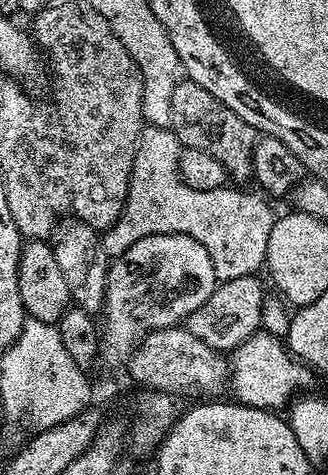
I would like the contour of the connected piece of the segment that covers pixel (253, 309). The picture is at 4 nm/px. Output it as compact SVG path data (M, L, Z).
M248 274L235 280L220 283L195 312L185 319L183 325L191 332L191 336L203 340L207 348L215 348L222 352L232 352L243 340L262 329L261 317L265 314L265 286L260 277Z

